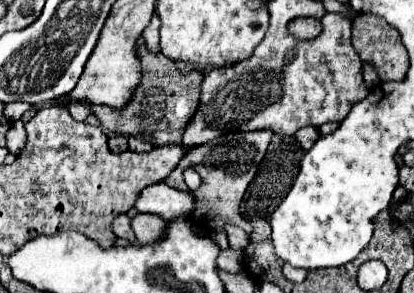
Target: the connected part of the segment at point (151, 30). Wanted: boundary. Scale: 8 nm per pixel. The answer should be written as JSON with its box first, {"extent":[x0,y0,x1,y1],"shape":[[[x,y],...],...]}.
{"extent":[142,16,160,54],"shape":[[[154,16],[154,18],[150,20],[150,24],[148,24],[148,26],[144,28],[144,32],[142,32],[142,38],[144,38],[144,42],[146,42],[146,46],[148,46],[148,50],[150,50],[152,54],[160,54],[158,28],[160,28],[160,20],[158,20],[158,16]]]}

